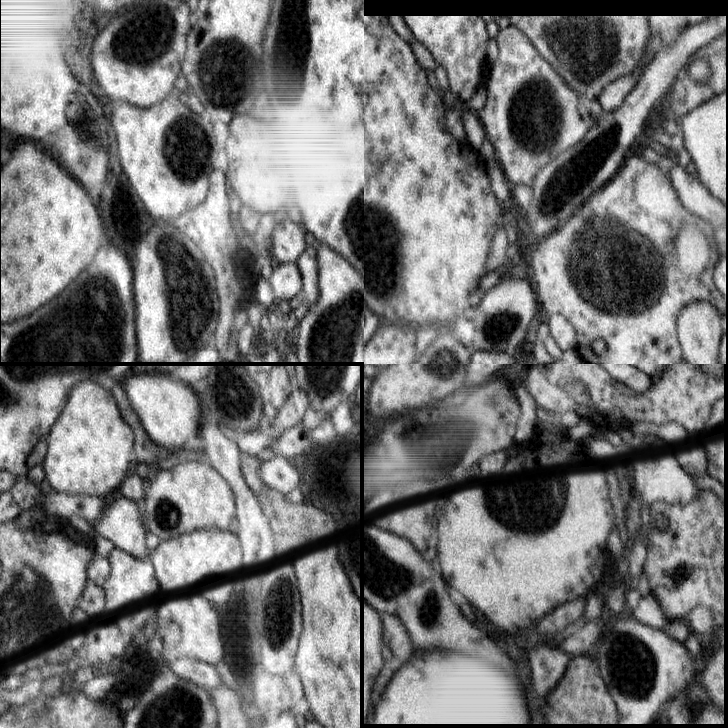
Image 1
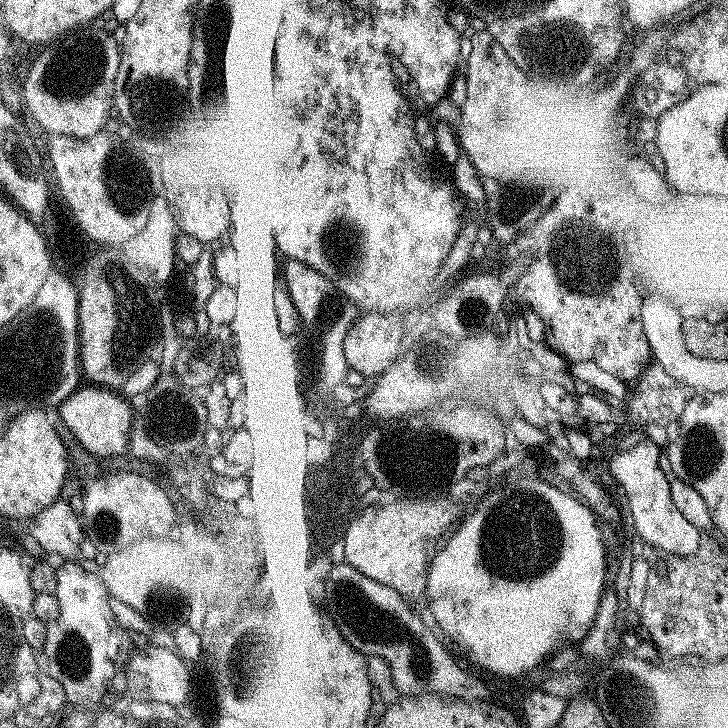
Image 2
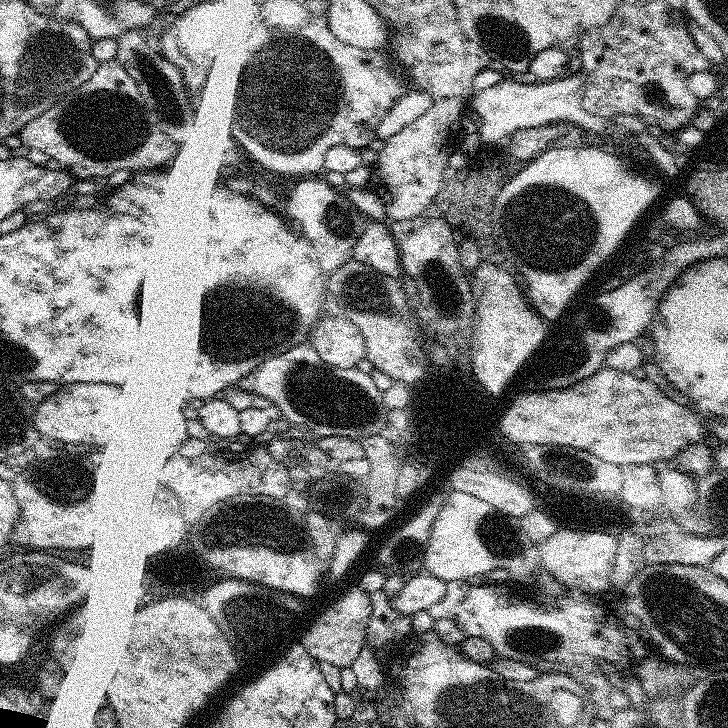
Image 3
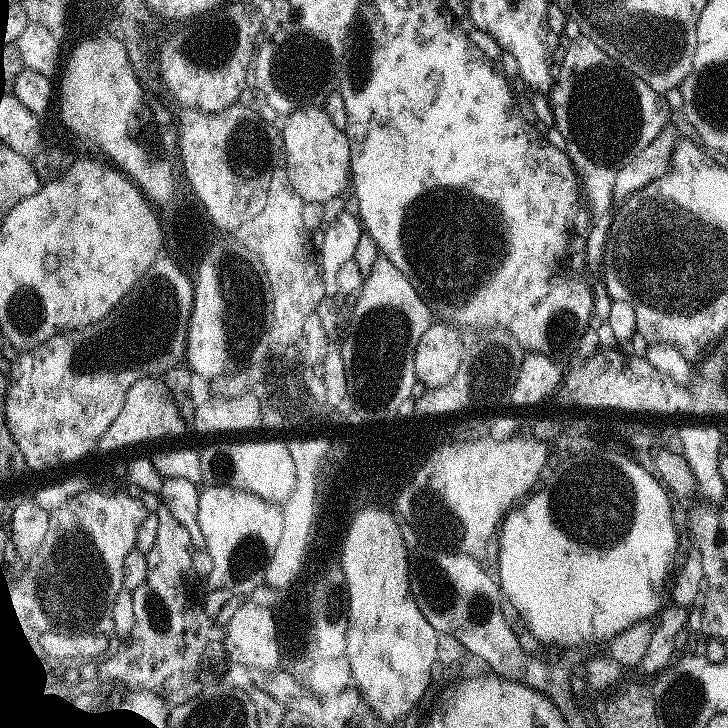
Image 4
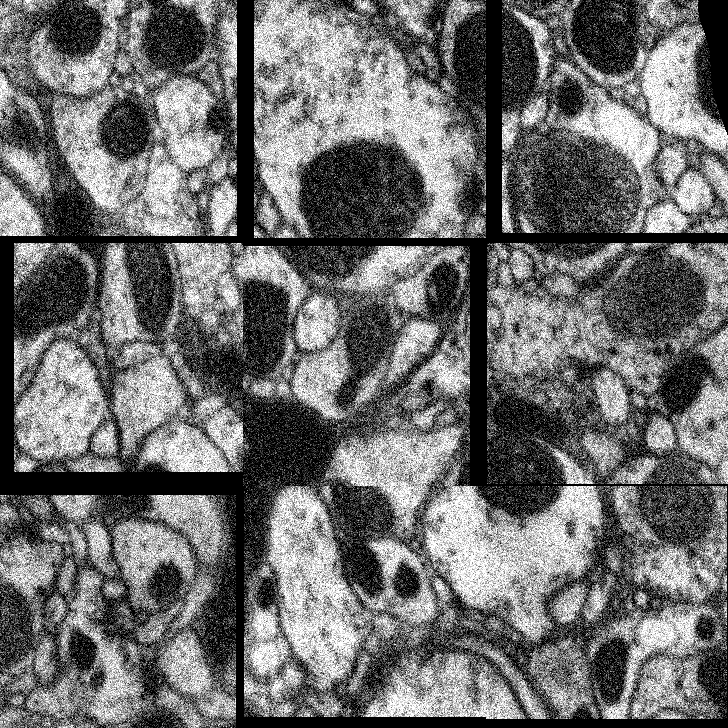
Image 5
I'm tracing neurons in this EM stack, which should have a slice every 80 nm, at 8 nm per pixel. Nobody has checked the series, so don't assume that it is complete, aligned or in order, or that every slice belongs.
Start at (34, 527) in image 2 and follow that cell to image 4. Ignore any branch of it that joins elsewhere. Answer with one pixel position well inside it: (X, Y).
(181, 496)

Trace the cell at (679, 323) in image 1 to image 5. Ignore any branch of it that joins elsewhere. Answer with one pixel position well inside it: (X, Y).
(664, 223)

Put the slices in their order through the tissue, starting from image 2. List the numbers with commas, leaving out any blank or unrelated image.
2, 1, 3, 4, 5

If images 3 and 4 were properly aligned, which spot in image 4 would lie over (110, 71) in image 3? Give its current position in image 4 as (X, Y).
(656, 108)

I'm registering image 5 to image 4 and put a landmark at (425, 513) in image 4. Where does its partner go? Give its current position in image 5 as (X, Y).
(343, 498)

